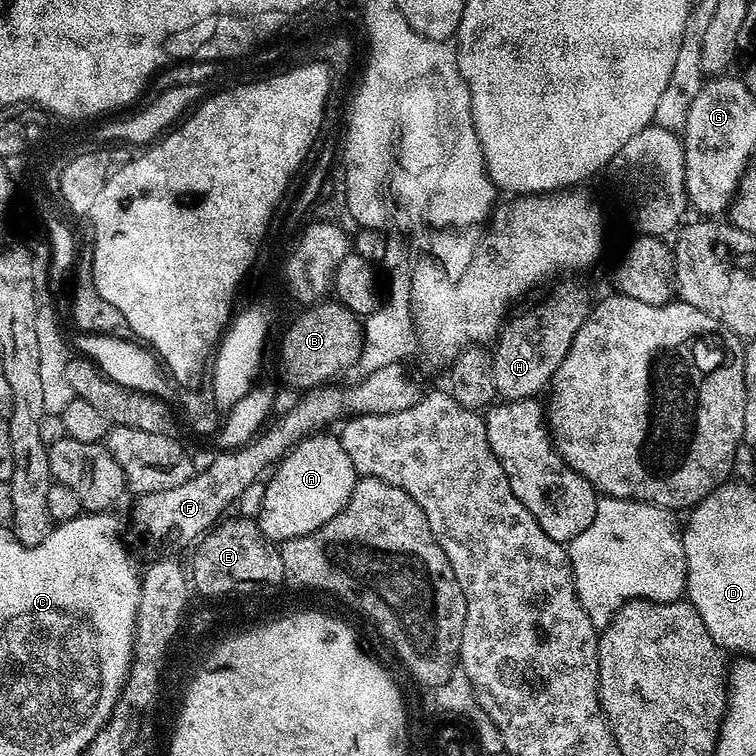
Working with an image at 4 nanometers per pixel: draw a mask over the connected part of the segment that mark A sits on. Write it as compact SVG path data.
M313 434L301 440L267 477L258 517L267 540L283 542L310 534L330 522L330 518L351 500L358 477L350 462L350 454L342 450L339 435L324 435L328 434Z

